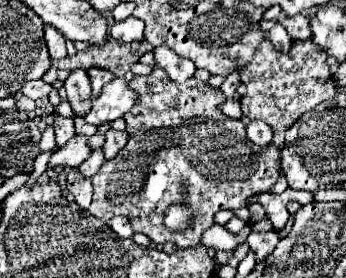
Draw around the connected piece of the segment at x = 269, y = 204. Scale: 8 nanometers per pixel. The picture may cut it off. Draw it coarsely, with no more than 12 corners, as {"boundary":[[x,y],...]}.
{"boundary":[[287,188],[283,194],[251,196],[247,204],[259,202],[265,208],[275,230],[289,220],[287,202],[313,202],[311,192],[295,192]]}

